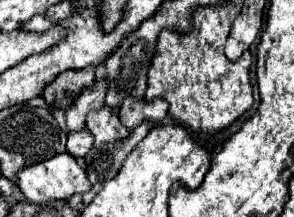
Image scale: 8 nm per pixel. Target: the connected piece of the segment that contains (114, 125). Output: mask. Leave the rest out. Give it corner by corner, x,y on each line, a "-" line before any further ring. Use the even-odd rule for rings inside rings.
104,106
100,110
92,110
86,116
86,128
94,134
96,146
104,144
104,142
122,140
128,136
126,128
122,126
122,122
118,118
118,110
110,108
110,106

